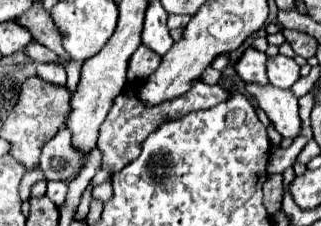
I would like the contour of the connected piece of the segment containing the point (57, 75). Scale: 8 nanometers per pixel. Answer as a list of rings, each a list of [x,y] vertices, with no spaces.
[[[38,63],[38,77],[42,77],[44,81],[56,83],[56,85],[66,85],[66,71],[64,65],[60,63]]]

